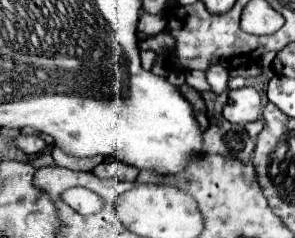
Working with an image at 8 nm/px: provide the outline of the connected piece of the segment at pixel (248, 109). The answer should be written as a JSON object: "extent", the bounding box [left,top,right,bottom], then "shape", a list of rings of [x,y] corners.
{"extent":[224,88,262,124],"shape":[[[238,88],[228,92],[228,104],[224,106],[224,118],[232,124],[254,122],[262,114],[262,98],[256,88]]]}

